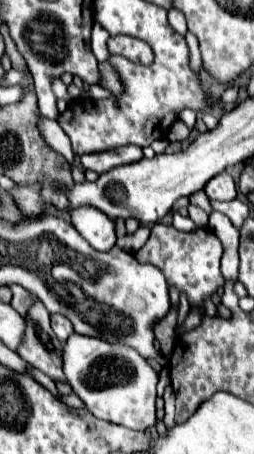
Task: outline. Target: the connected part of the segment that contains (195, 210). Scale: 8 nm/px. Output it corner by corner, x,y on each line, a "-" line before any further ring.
195,205
188,206
189,217
195,223
197,228
204,228
208,226
209,215
201,208

